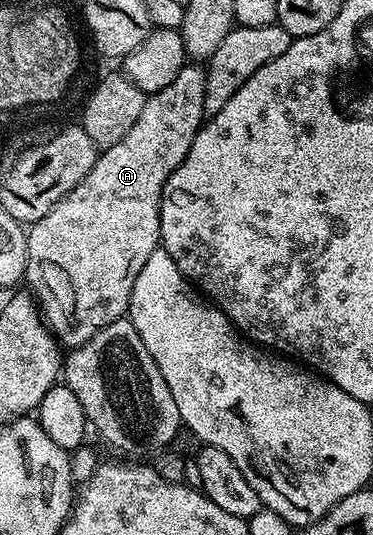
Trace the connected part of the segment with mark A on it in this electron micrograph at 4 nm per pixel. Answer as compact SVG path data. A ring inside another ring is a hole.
M188 62L180 70L180 74L176 74L176 79L169 86L164 86L164 90L149 93L144 110L140 110L140 118L136 118L136 123L132 125L132 130L128 130L128 134L124 134L124 138L120 138L120 142L101 149L97 162L92 166L92 170L88 170L86 177L68 195L60 198L60 202L56 202L56 206L52 206L52 210L48 210L48 214L44 214L44 218L40 218L35 224L29 225L26 233L26 275L24 277L24 284L32 293L35 301L40 305L42 319L45 320L46 327L51 332L57 334L56 339L63 349L79 348L84 342L88 342L88 338L92 338L92 334L96 334L101 328L108 326L112 322L123 319L129 313L132 286L136 286L136 274L140 274L140 270L144 270L144 262L148 262L150 255L160 247L162 191L172 174L172 170L176 170L176 166L180 166L184 162L184 158L188 154L196 134L202 129L204 123L204 117L206 116L206 111L204 110L205 81L205 67L198 62ZM62 312L66 315L67 332L61 333Z

